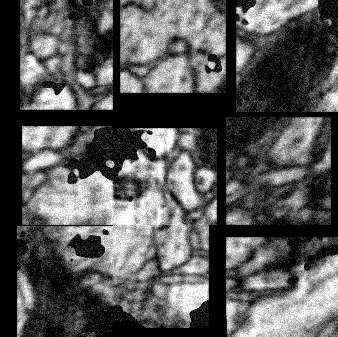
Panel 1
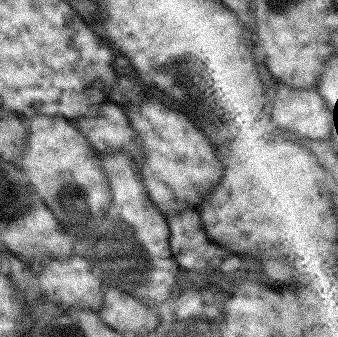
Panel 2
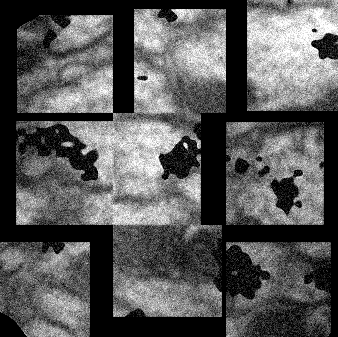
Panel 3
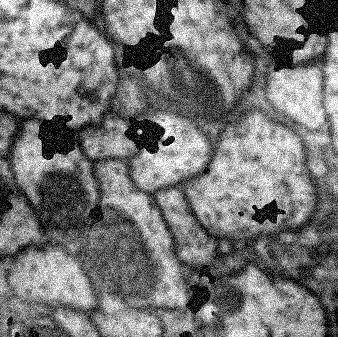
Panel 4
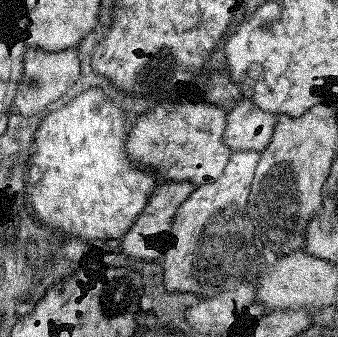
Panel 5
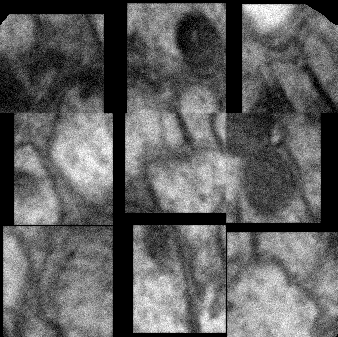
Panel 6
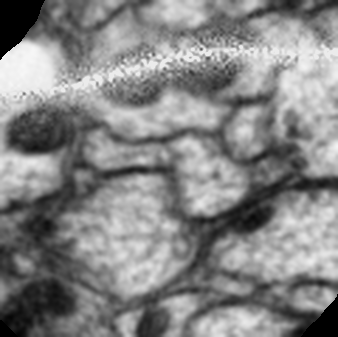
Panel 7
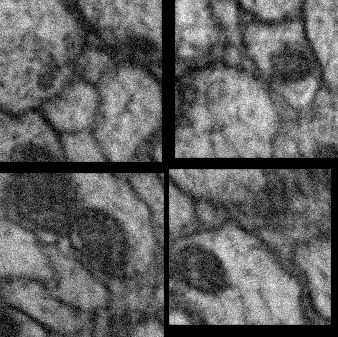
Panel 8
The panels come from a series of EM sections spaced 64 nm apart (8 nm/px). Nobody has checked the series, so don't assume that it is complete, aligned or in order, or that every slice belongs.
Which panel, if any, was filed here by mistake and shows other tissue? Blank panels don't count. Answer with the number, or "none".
1

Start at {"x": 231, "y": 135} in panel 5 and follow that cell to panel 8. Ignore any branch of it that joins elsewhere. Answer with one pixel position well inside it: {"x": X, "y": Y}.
{"x": 75, "y": 107}

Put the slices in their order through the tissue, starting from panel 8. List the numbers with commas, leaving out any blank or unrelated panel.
8, 7, 6, 5, 4, 3, 2

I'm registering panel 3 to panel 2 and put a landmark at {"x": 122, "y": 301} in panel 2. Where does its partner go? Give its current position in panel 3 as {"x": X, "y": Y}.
{"x": 65, "y": 297}

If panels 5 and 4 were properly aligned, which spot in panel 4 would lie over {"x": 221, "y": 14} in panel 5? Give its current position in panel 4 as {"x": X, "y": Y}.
{"x": 108, "y": 13}

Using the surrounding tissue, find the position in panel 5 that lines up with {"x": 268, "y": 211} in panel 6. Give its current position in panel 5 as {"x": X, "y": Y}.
{"x": 293, "y": 163}

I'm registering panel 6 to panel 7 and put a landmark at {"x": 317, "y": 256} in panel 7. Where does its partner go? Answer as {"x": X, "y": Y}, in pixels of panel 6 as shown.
{"x": 101, "y": 327}

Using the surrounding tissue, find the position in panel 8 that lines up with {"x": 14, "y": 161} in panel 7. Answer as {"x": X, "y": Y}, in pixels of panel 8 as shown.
{"x": 240, "y": 274}

